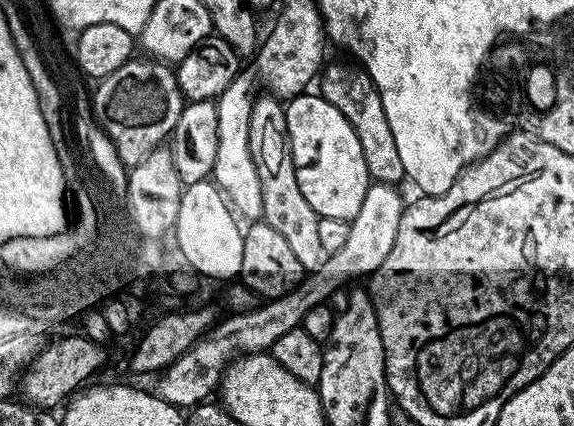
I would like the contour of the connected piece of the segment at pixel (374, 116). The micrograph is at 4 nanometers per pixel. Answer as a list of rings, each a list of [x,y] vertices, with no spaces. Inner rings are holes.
[[[329,63],[321,71],[318,92],[334,108],[338,108],[338,112],[346,116],[346,120],[349,120],[358,133],[358,144],[362,144],[368,174],[377,182],[397,185],[405,179],[404,169],[402,160],[399,159],[398,148],[395,147],[394,136],[391,135],[390,126],[386,121],[381,96],[368,74],[361,67],[351,65]]]

